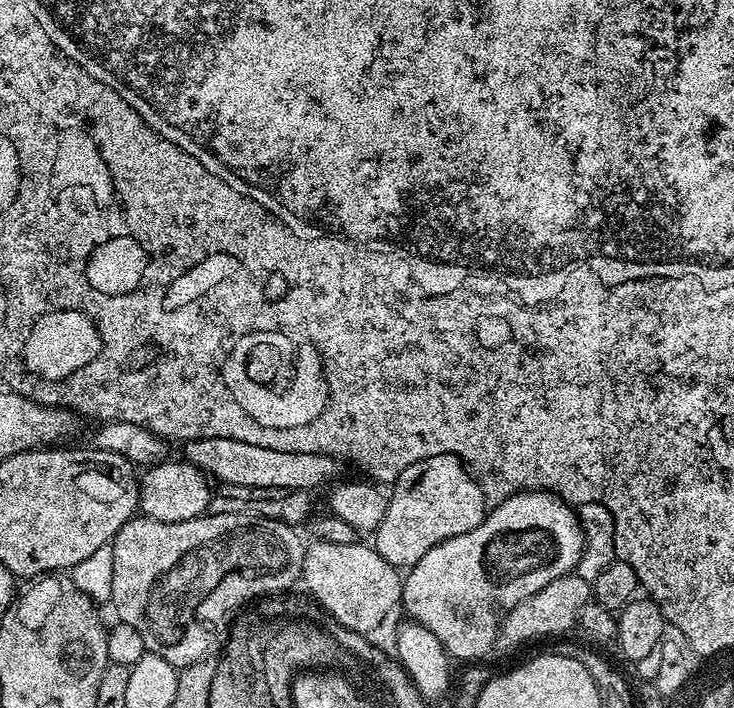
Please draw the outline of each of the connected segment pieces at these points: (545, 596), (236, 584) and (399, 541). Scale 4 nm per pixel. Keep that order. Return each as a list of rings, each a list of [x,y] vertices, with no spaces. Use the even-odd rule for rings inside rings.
[[[569,574],[562,578],[554,578],[550,586],[542,586],[538,594],[530,594],[514,610],[510,610],[500,621],[500,632],[496,636],[495,647],[516,648],[527,640],[544,640],[547,636],[560,636],[577,627],[582,606],[586,606],[592,600],[592,585],[589,581],[575,574]]]
[[[248,513],[214,514],[212,516],[205,514],[198,518],[190,518],[186,522],[158,522],[149,516],[137,514],[122,525],[110,545],[114,554],[114,586],[112,587],[110,604],[111,607],[116,607],[115,619],[126,626],[134,626],[134,630],[138,630],[138,634],[142,634],[142,642],[147,651],[166,658],[166,662],[170,662],[178,670],[190,666],[190,662],[198,662],[203,656],[209,655],[213,650],[219,649],[223,645],[228,637],[229,628],[241,609],[267,597],[271,592],[287,593],[287,588],[295,580],[297,583],[301,579],[304,570],[306,544],[305,541],[300,541],[300,536],[296,532],[299,531],[293,525],[283,524],[282,521],[271,520],[270,518],[251,517]]]
[[[434,454],[434,458],[422,458],[422,462],[414,462],[414,466],[406,466],[402,474],[391,485],[386,518],[382,518],[382,526],[374,533],[376,552],[386,562],[390,562],[397,570],[407,570],[426,554],[426,550],[434,550],[438,542],[446,542],[446,538],[454,538],[458,534],[466,534],[474,530],[486,515],[486,501],[478,482],[468,473],[468,468],[457,456],[450,454]]]

